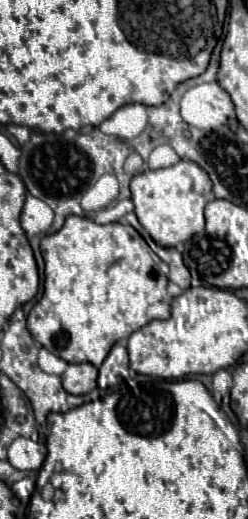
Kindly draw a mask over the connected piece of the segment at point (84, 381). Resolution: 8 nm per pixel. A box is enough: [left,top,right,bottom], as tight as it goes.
[62,363,98,395]

